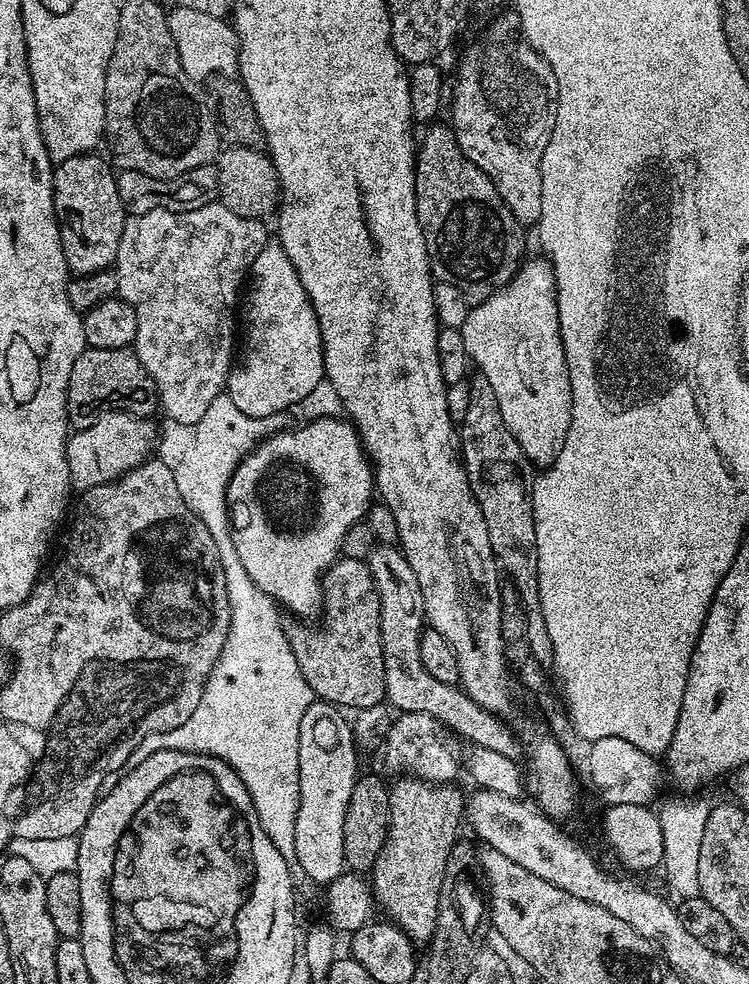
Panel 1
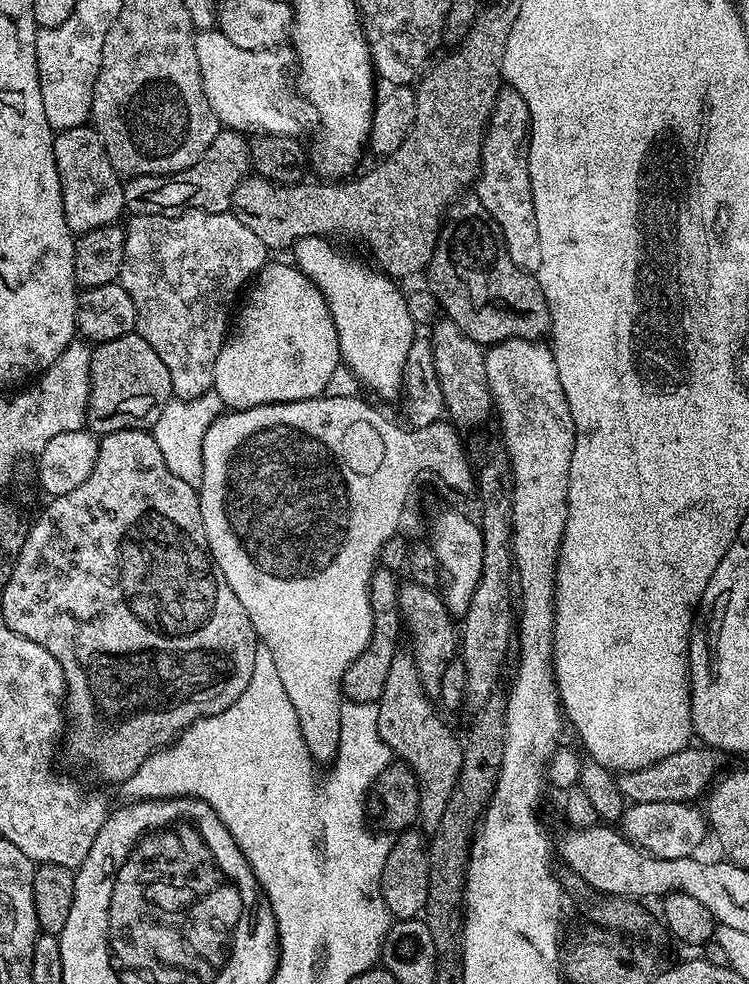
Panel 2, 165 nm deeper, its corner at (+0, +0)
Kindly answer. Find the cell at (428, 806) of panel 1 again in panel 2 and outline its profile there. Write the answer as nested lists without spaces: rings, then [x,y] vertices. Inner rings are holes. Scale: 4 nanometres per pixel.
[[[408,650],[396,651],[394,662],[390,662],[386,686],[377,703],[378,734],[381,745],[391,750],[393,757],[407,764],[418,778],[419,823],[428,834],[436,829],[438,822],[442,822],[442,813],[446,811],[446,802],[450,802],[450,794],[454,794],[464,757],[462,740],[460,744],[459,738],[448,729],[447,722],[436,713],[435,707],[433,697],[423,688],[413,653]]]

